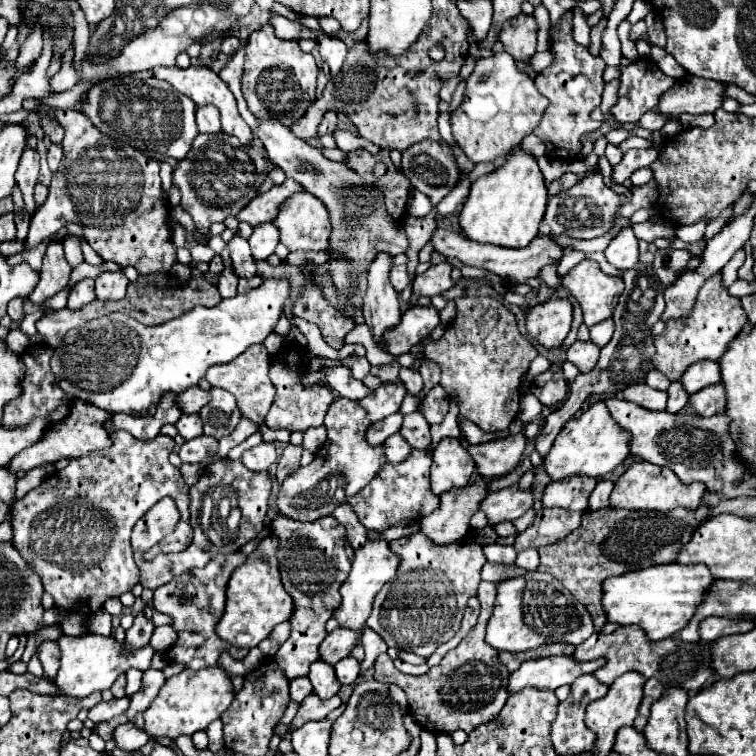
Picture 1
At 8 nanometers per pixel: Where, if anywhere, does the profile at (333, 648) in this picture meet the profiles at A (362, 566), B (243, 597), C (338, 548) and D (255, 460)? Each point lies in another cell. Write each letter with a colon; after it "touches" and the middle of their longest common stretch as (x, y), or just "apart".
A: touches (350, 628)
B: apart
C: touches (320, 644)
D: apart

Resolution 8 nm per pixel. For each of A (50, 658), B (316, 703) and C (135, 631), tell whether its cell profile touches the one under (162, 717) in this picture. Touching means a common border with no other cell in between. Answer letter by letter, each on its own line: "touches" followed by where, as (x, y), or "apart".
A: apart
B: apart
C: apart

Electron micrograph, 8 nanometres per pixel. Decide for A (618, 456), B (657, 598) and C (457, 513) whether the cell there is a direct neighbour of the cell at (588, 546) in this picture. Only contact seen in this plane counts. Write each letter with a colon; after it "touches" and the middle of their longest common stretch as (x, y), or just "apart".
A: apart
B: touches (625, 573)
C: apart

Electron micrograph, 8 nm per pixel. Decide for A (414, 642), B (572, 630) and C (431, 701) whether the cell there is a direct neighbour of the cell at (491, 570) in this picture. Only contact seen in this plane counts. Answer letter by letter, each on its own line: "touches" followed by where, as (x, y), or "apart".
A: touches (480, 571)
B: touches (511, 577)
C: touches (488, 581)

